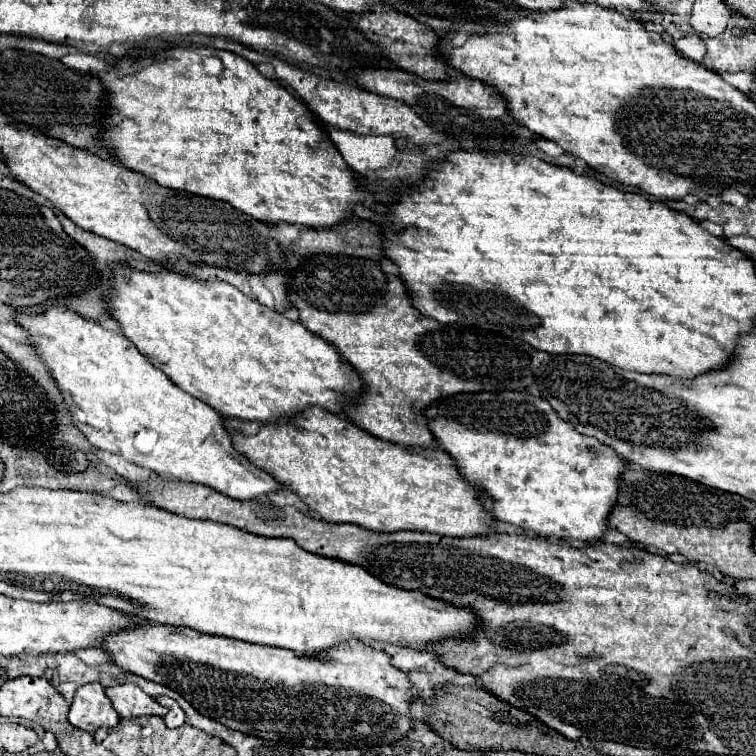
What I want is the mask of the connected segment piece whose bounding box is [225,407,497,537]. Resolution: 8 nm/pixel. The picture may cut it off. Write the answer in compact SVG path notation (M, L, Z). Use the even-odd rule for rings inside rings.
M313 407L303 419L297 419L295 423L279 423L279 427L267 427L267 423L243 423L239 419L225 419L225 425L229 427L239 453L275 475L279 483L297 493L329 523L353 523L377 533L421 531L443 537L487 537L495 533L491 523L497 519L483 507L481 499L473 495L473 485L463 479L455 459L443 449L403 447L383 441L345 417Z

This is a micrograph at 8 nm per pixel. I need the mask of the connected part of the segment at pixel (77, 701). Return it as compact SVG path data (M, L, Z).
M89 683L75 691L69 709L69 723L73 727L93 733L99 727L115 727L119 721L121 717L113 709L105 689L99 683Z

